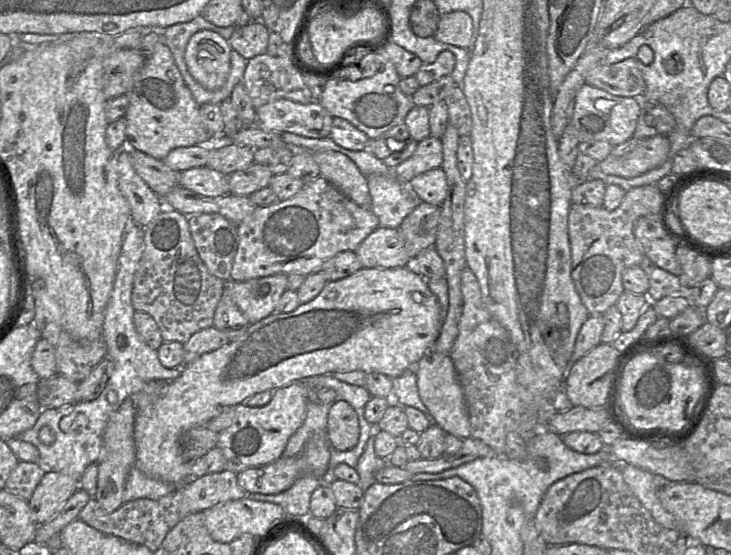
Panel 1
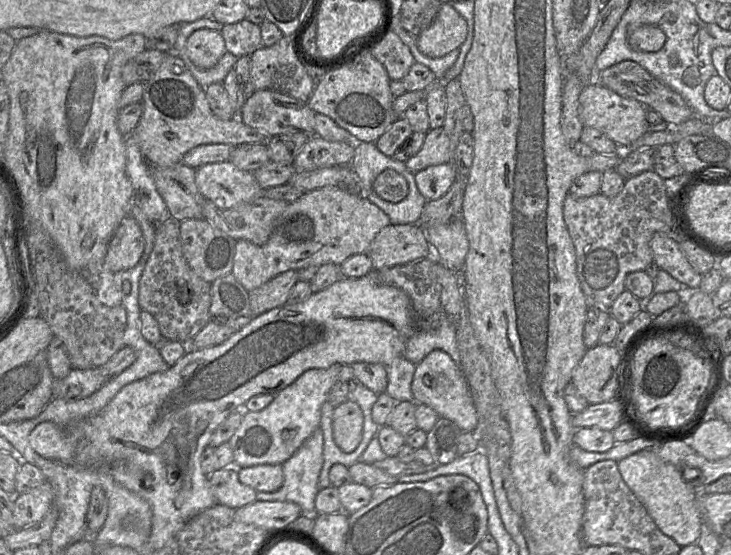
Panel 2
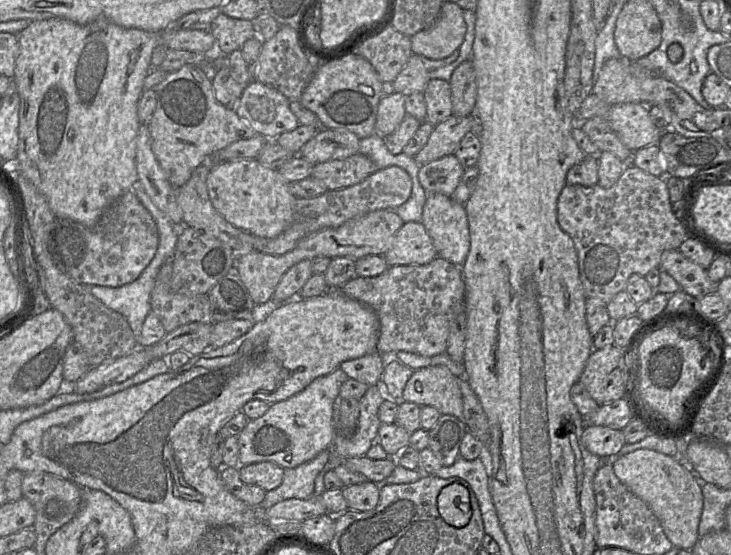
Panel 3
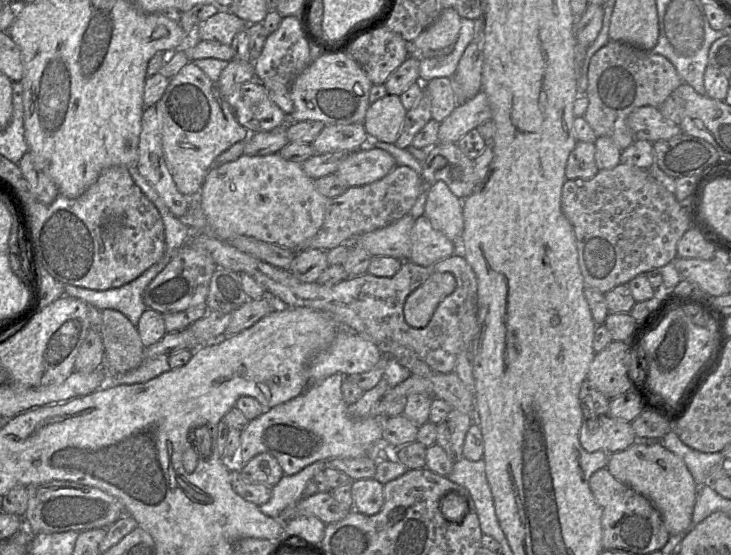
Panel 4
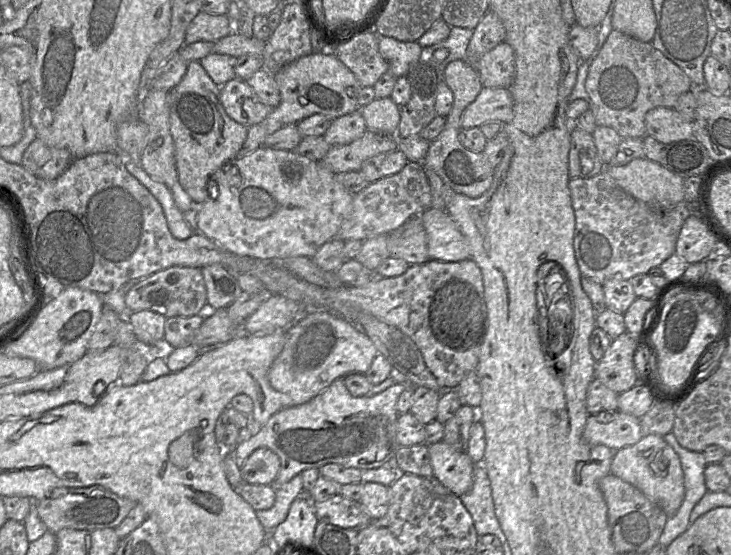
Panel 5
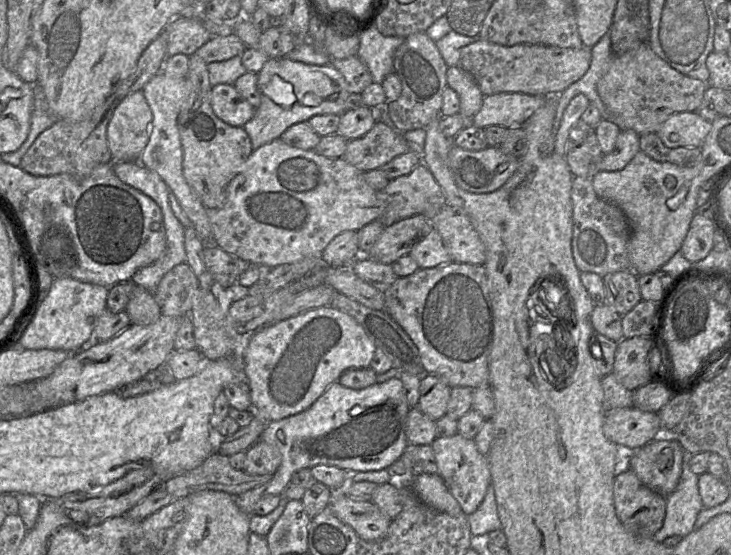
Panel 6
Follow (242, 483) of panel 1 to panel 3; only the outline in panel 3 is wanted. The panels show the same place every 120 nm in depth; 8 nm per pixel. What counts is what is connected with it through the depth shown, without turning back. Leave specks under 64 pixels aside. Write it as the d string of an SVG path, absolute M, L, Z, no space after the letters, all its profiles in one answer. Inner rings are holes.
M263 461L249 465L239 465L242 482L257 485L266 492L276 489L283 480L284 468L274 462Z

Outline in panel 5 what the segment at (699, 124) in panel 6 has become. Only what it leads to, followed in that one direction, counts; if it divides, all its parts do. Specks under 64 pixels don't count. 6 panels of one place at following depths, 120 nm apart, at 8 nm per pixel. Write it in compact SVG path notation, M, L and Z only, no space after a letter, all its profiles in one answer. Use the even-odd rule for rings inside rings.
M656 107L645 115L646 134L670 144L693 137L693 122L687 121L674 108Z

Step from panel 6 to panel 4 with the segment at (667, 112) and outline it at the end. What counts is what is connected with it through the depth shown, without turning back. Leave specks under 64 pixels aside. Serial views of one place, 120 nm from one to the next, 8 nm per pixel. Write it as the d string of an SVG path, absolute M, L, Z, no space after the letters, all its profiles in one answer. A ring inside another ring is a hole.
M609 40L590 60L586 91L589 104L583 117L597 137L611 138L623 151L635 141L627 124L630 113L641 106L659 108L682 83L686 82L666 57L622 41Z

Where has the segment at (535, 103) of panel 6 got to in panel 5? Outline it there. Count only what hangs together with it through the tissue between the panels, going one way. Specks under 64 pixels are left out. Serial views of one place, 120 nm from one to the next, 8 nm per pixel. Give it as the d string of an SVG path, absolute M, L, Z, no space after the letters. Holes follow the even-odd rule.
M483 87L476 99L463 111L460 119L461 129L480 127L488 121L508 123L513 118L513 98L508 88Z

